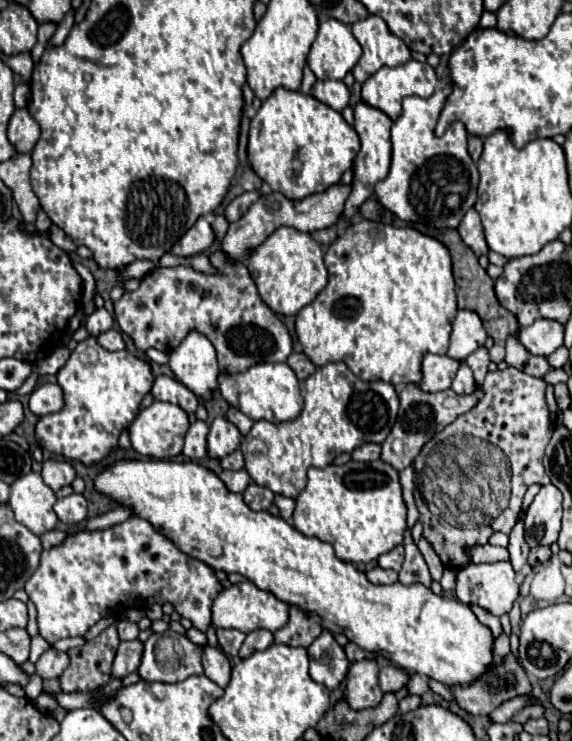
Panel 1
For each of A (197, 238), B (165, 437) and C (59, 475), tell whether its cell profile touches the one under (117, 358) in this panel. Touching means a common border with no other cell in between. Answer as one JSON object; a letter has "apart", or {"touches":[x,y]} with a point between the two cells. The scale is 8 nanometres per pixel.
{"A":"apart","B":{"touches":[134,418]},"C":{"touches":[62,457]}}

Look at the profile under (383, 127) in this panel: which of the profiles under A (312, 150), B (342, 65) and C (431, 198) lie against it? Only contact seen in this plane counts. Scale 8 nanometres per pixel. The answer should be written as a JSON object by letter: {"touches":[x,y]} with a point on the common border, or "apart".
{"A":{"touches":[358,138]},"B":"apart","C":{"touches":[390,160]}}

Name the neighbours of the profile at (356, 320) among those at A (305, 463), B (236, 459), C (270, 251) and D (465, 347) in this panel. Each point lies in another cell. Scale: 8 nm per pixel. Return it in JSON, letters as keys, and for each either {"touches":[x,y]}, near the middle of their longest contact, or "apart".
{"A":{"touches":[358,376]},"B":"apart","C":{"touches":[323,287]},"D":{"touches":[450,331]}}

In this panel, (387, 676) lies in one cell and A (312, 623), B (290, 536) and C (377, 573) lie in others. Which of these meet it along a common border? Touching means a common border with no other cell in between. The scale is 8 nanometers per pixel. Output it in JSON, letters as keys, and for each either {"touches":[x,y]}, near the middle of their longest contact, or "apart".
{"A":"apart","B":{"touches":[398,666]},"C":"apart"}

